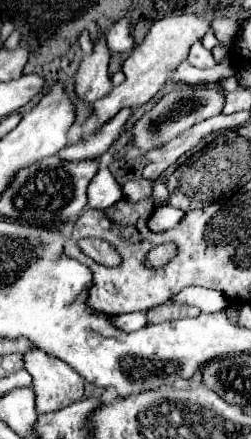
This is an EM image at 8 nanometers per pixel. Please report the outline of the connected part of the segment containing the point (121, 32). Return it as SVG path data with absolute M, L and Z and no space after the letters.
M128 17L118 19L110 31L108 31L108 47L114 53L122 53L122 51L132 51L136 47L134 37L132 37L132 21Z

